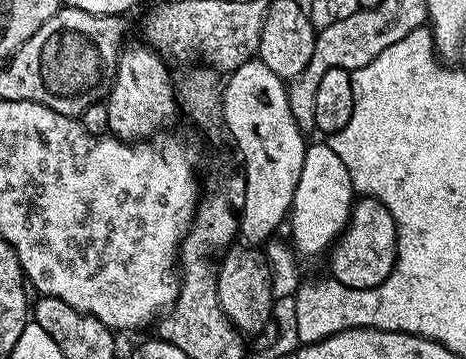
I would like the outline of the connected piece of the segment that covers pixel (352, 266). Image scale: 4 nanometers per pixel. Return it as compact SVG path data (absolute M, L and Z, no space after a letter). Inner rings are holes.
M360 196L351 209L347 228L329 250L330 276L354 289L372 289L393 271L395 266L395 220L389 210L377 199Z

